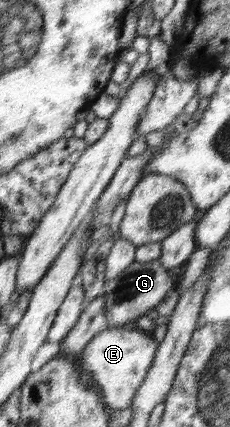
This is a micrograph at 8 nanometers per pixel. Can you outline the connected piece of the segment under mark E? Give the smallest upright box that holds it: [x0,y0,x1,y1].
[78,327,158,409]

